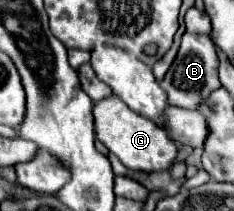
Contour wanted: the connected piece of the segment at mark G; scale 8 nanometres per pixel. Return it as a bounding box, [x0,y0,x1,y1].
[94,96,178,172]

